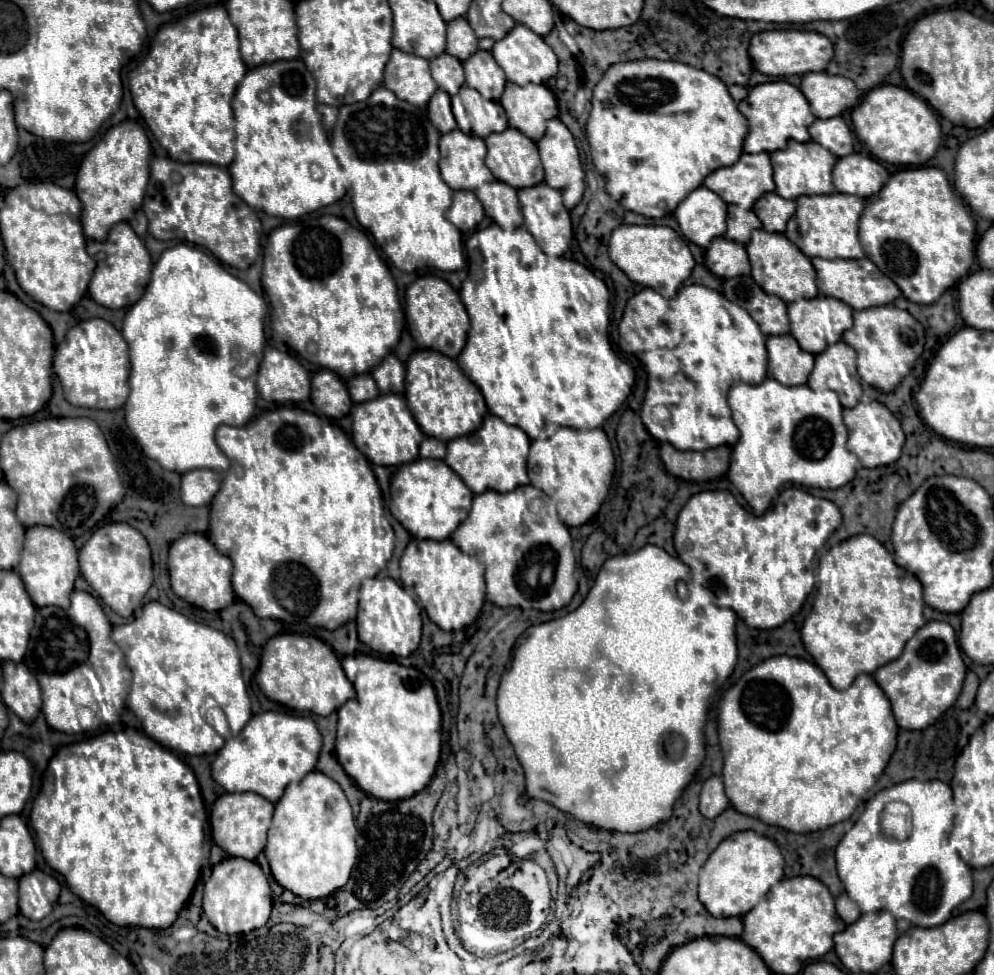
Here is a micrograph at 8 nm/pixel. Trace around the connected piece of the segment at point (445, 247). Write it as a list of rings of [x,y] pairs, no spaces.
[[[385,86],[375,88],[365,102],[341,106],[339,118],[331,130],[333,152],[351,178],[351,200],[359,224],[371,232],[383,254],[403,272],[425,266],[451,272],[465,266],[461,232],[447,220],[453,190],[439,174],[439,136],[439,130],[429,122],[423,108],[401,102],[391,90],[385,90]]]

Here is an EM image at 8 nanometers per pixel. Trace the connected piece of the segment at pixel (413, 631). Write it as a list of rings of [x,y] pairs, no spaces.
[[[375,576],[365,578],[359,592],[359,612],[357,612],[357,632],[359,640],[371,650],[393,656],[409,656],[421,640],[421,610],[411,594],[407,594],[393,578]]]

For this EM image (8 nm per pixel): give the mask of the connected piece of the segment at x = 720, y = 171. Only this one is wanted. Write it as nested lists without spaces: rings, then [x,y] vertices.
[[[741,154],[733,166],[723,166],[711,172],[703,186],[713,190],[727,204],[751,210],[757,198],[775,190],[769,154]]]

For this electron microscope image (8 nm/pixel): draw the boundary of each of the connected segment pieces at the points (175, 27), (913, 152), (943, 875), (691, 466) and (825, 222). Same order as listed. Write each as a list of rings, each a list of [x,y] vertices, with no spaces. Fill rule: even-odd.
[[[215,4],[161,26],[141,66],[129,72],[129,88],[135,108],[141,112],[147,128],[173,160],[185,164],[209,162],[217,166],[229,166],[235,158],[235,122],[231,100],[237,90],[237,82],[243,80],[245,72],[247,66],[239,54],[237,30],[229,22],[225,6]]]
[[[893,84],[875,86],[861,98],[853,108],[853,128],[867,152],[889,164],[919,166],[935,154],[941,142],[941,126],[933,108],[917,94]]]
[[[907,780],[881,790],[835,850],[837,874],[849,898],[861,906],[861,912],[887,910],[895,918],[923,928],[943,924],[953,908],[973,894],[971,868],[959,858],[951,840],[953,826],[955,806],[949,784],[941,780]],[[889,802],[905,802],[911,808],[913,828],[905,840],[895,840],[881,832],[881,812]]]
[[[661,444],[661,460],[669,474],[681,480],[713,480],[727,472],[731,458],[729,446],[709,448],[705,452],[683,452],[671,444]]]
[[[833,192],[827,196],[799,196],[797,212],[787,224],[785,236],[809,258],[863,258],[863,248],[859,244],[859,216],[863,210],[863,200],[853,198],[853,194]]]

